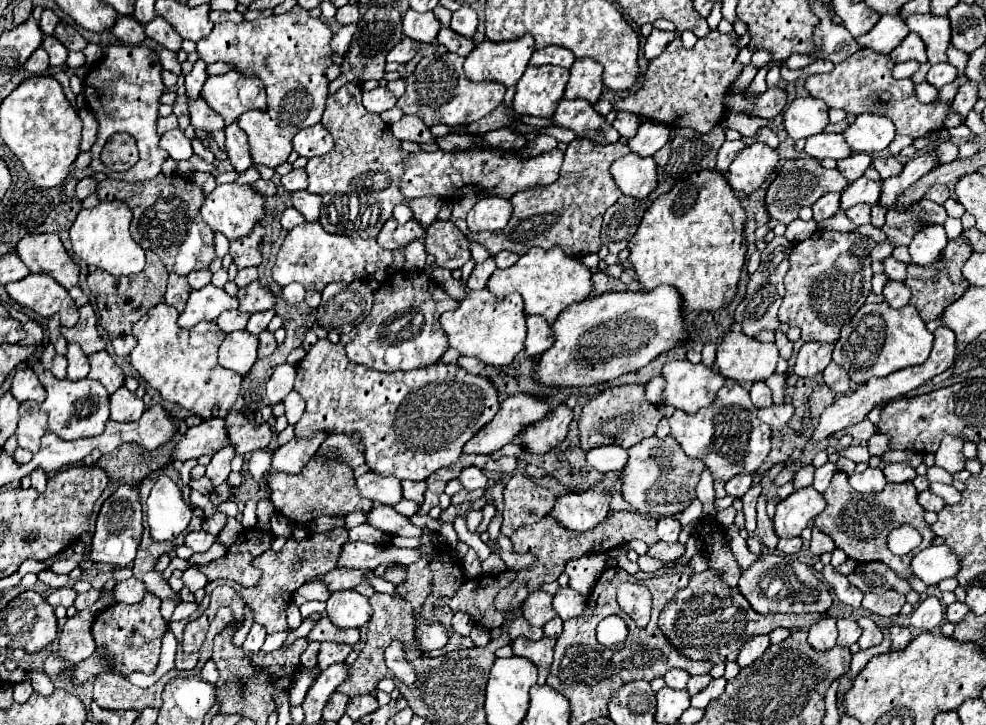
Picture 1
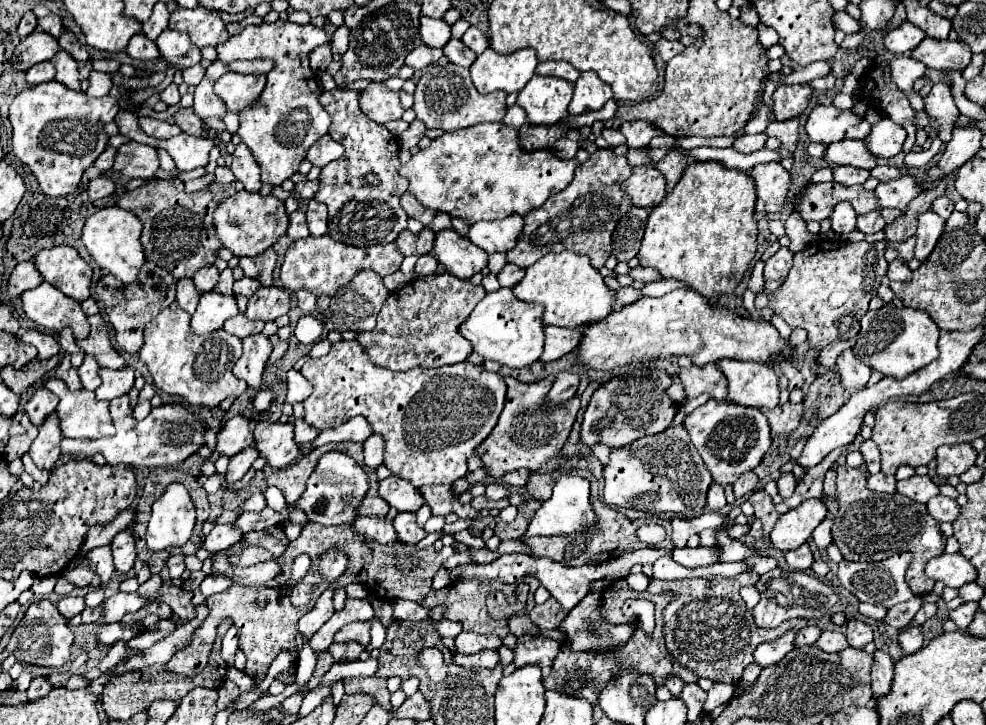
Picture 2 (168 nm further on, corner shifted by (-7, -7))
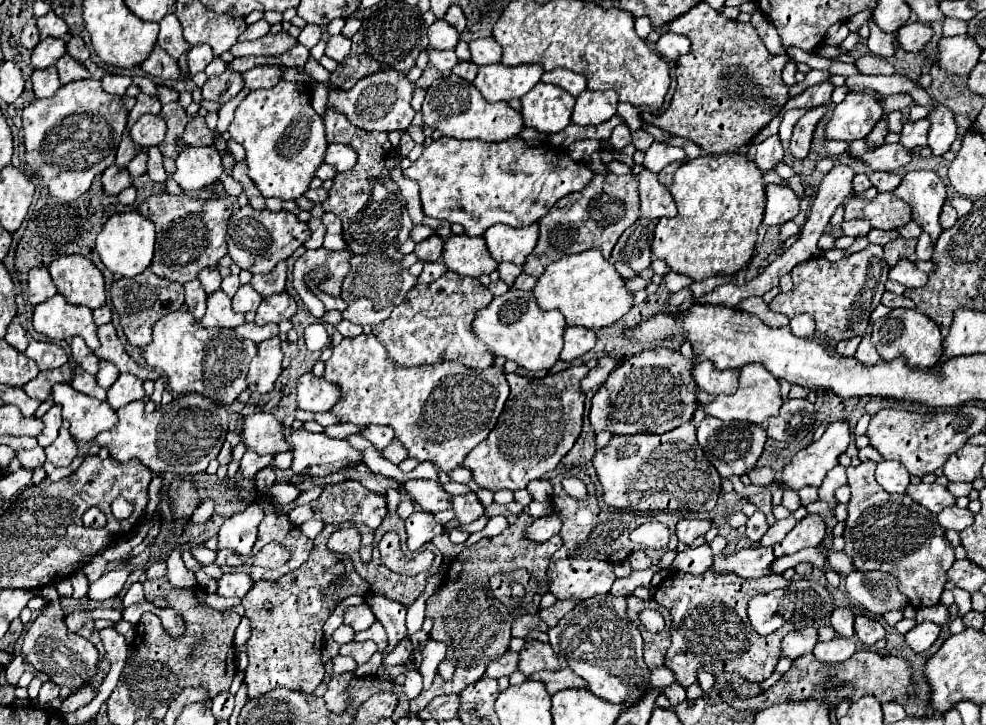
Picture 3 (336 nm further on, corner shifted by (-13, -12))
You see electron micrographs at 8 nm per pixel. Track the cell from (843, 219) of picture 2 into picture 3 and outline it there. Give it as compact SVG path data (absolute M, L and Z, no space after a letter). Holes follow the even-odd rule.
M848 220L842 224L844 236L852 236L852 238L866 236L868 230L870 230L870 222L866 222L866 220Z

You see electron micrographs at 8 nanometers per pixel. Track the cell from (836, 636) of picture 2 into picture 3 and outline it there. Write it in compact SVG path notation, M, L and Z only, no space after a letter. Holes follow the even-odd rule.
M836 636L830 642L818 642L814 646L814 656L820 662L846 662L856 652L856 644L850 638Z

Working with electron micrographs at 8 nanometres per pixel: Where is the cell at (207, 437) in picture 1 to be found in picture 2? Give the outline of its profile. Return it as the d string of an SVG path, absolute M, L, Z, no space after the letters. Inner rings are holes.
M236 415L218 433L216 451L220 451L226 457L232 457L232 455L240 453L242 449L250 447L252 443L254 443L252 419L248 419L244 415Z

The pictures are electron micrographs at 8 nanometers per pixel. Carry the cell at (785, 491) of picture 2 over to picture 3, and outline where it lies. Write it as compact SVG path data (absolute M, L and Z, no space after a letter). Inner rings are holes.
M784 490L782 504L784 504L790 512L794 512L796 508L800 508L800 506L802 506L802 504L800 504L800 496L798 496L798 492L796 492L796 490Z

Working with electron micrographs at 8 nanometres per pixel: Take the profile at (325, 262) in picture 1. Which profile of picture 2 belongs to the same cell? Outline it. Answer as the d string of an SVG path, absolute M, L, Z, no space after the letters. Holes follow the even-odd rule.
M330 235L324 237L308 237L294 241L284 255L284 263L280 269L282 285L288 291L308 289L314 295L334 295L342 285L346 285L360 269L372 269L382 277L400 269L404 255L398 251L394 243L390 245L370 245L370 247L348 247L344 243L334 241Z

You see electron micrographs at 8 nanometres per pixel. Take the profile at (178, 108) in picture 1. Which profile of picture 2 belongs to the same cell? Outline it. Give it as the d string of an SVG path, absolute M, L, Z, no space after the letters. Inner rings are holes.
M178 109L178 113L174 115L174 121L176 125L188 133L188 135L194 135L194 137L200 137L204 133L204 125L202 125L202 119L194 113L194 109Z

